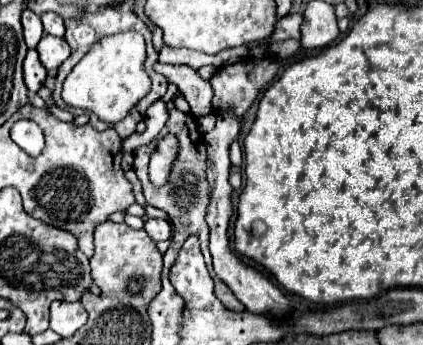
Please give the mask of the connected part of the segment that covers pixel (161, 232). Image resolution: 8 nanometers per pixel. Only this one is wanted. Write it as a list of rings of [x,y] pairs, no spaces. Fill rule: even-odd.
[[[147,220],[145,222],[145,230],[147,234],[155,240],[155,242],[161,242],[161,240],[169,240],[171,238],[171,226],[167,220]]]

